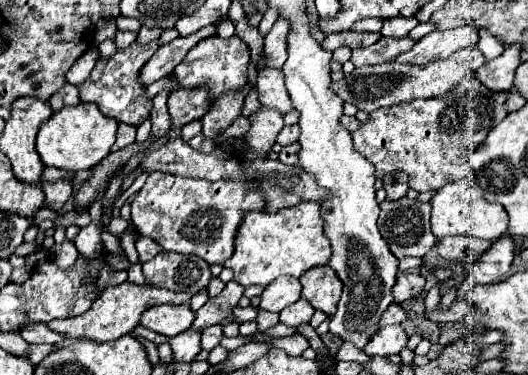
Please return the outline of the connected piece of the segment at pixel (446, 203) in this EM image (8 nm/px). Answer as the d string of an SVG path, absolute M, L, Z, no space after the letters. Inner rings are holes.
M473 174L437 190L431 198L431 206L433 206L431 232L437 238L469 234L469 236L477 236L477 238L495 242L497 238L501 238L507 232L507 212L501 208L501 204L489 204L483 198L483 188L477 184L477 178Z

